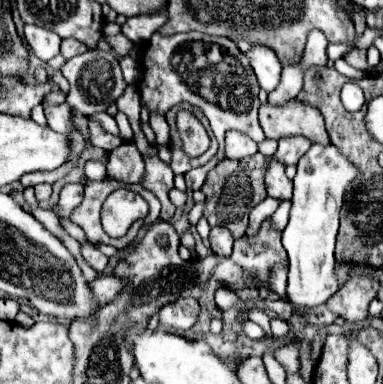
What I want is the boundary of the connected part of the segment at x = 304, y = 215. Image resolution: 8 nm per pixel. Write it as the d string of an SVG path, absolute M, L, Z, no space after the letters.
M312 144L310 150L300 158L298 172L294 176L294 196L290 222L282 232L282 246L290 258L288 288L286 296L290 304L312 310L326 304L338 292L334 242L338 232L338 214L344 204L346 186L358 176L358 168L334 146L334 144Z

